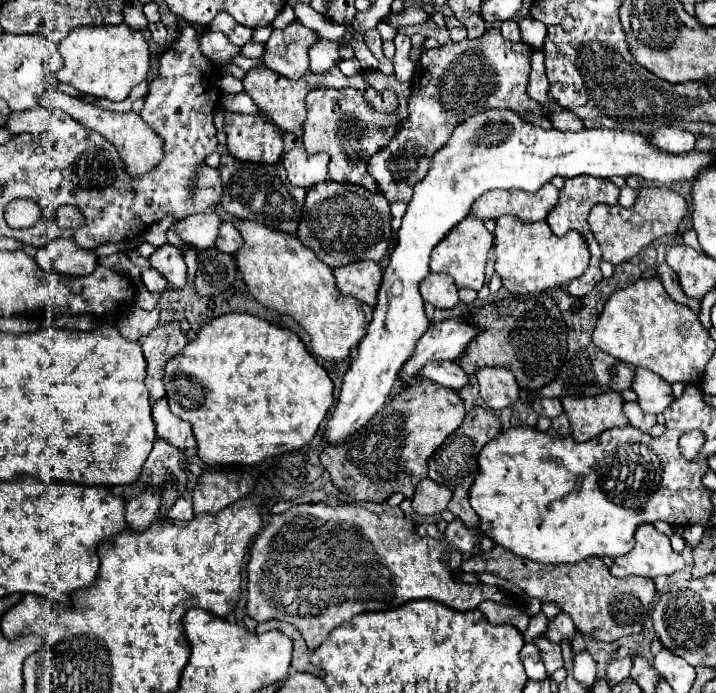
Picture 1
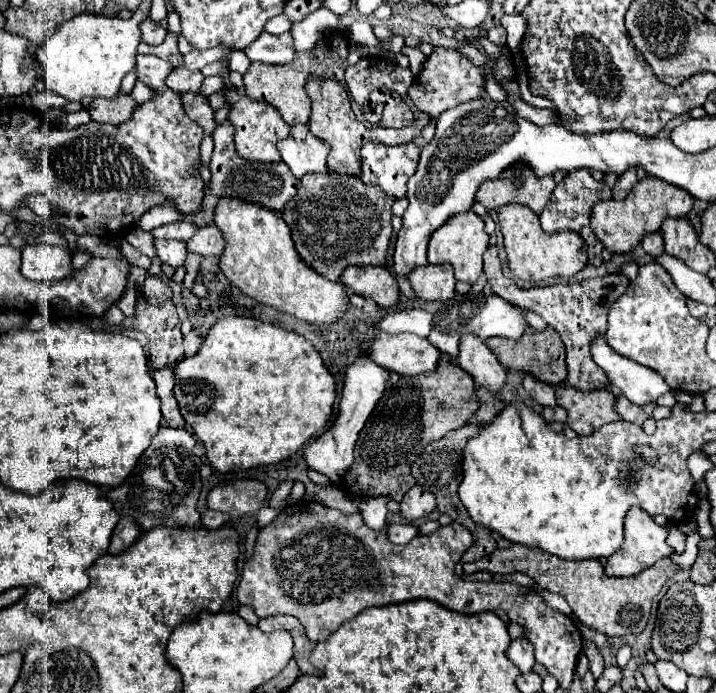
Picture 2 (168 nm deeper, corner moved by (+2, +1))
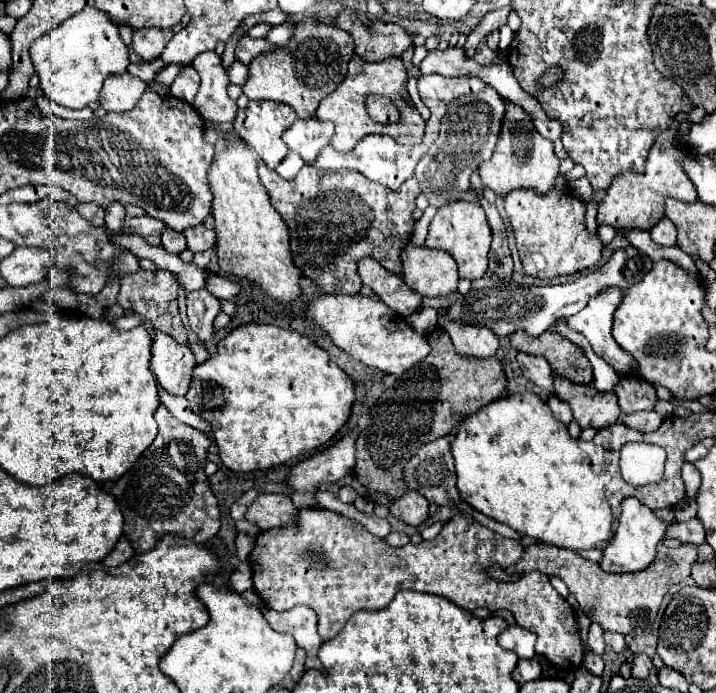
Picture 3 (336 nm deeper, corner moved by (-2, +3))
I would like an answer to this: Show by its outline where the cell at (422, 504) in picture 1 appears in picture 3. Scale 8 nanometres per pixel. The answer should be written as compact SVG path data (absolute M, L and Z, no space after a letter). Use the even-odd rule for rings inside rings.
M406 491L400 499L396 499L392 505L390 505L390 513L394 517L398 517L400 521L412 525L412 527L418 527L426 521L428 517L428 501L416 493L416 491Z

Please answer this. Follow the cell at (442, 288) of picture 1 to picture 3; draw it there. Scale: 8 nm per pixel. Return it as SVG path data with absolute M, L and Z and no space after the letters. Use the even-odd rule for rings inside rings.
M406 245L400 253L402 275L410 289L424 297L438 297L456 291L458 267L456 261L440 249Z

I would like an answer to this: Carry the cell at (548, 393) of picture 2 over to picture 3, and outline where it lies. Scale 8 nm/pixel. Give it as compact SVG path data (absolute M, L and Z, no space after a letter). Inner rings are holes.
M518 353L516 359L518 359L518 365L522 367L524 375L526 375L532 383L536 383L538 387L542 387L542 389L546 389L546 391L552 391L552 381L554 381L552 369L550 369L550 365L548 365L542 357Z

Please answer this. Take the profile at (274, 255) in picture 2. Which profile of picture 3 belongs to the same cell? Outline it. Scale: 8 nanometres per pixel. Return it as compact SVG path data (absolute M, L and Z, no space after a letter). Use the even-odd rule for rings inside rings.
M244 143L226 145L224 151L212 157L212 165L206 173L212 193L212 217L216 221L218 265L228 277L250 279L278 301L294 301L302 293L298 285L302 273L294 267L290 257L288 227L270 205L268 193L260 183L256 159L258 155Z

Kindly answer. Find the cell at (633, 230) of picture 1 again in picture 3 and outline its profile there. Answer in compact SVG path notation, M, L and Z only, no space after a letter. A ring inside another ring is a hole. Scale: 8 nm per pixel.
M682 141L654 143L646 161L646 169L642 173L620 173L620 177L612 181L606 199L598 209L598 221L614 225L618 229L650 229L664 215L664 201L668 197L686 203L696 201L698 193L694 189L694 183L686 177L686 173L682 173L682 169L678 169L678 153L690 153L690 147Z

